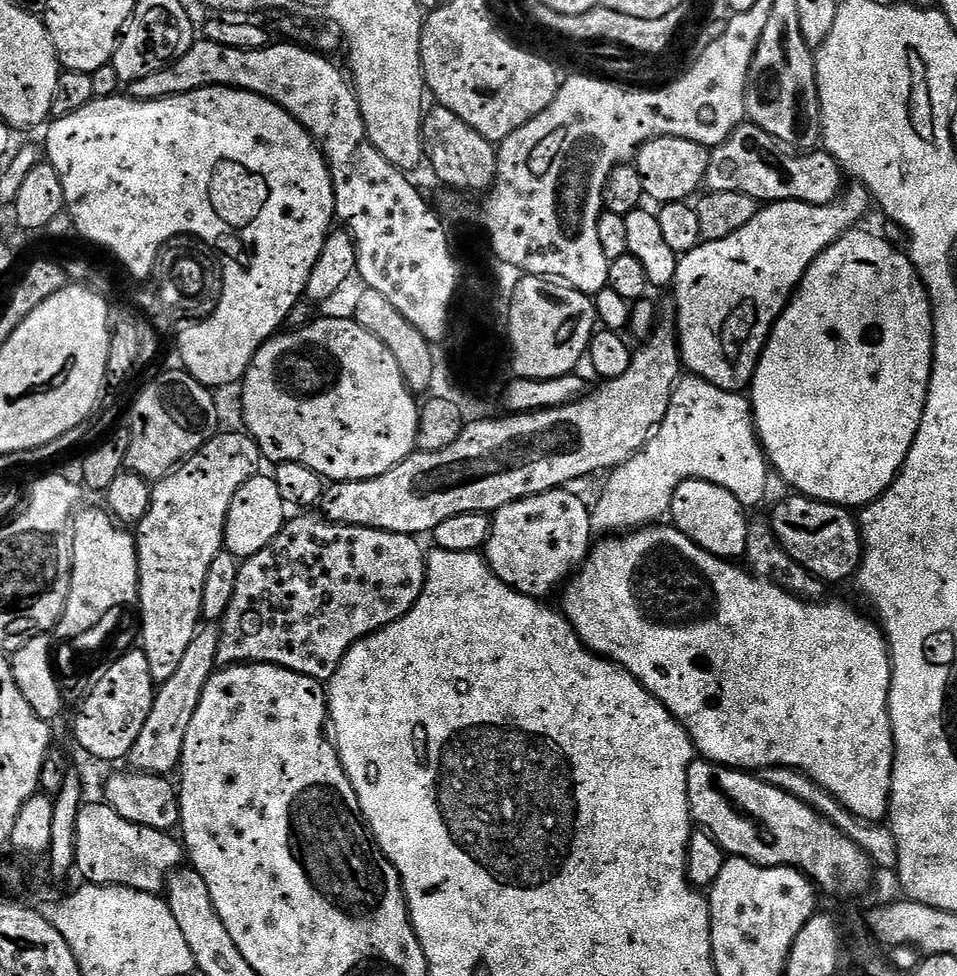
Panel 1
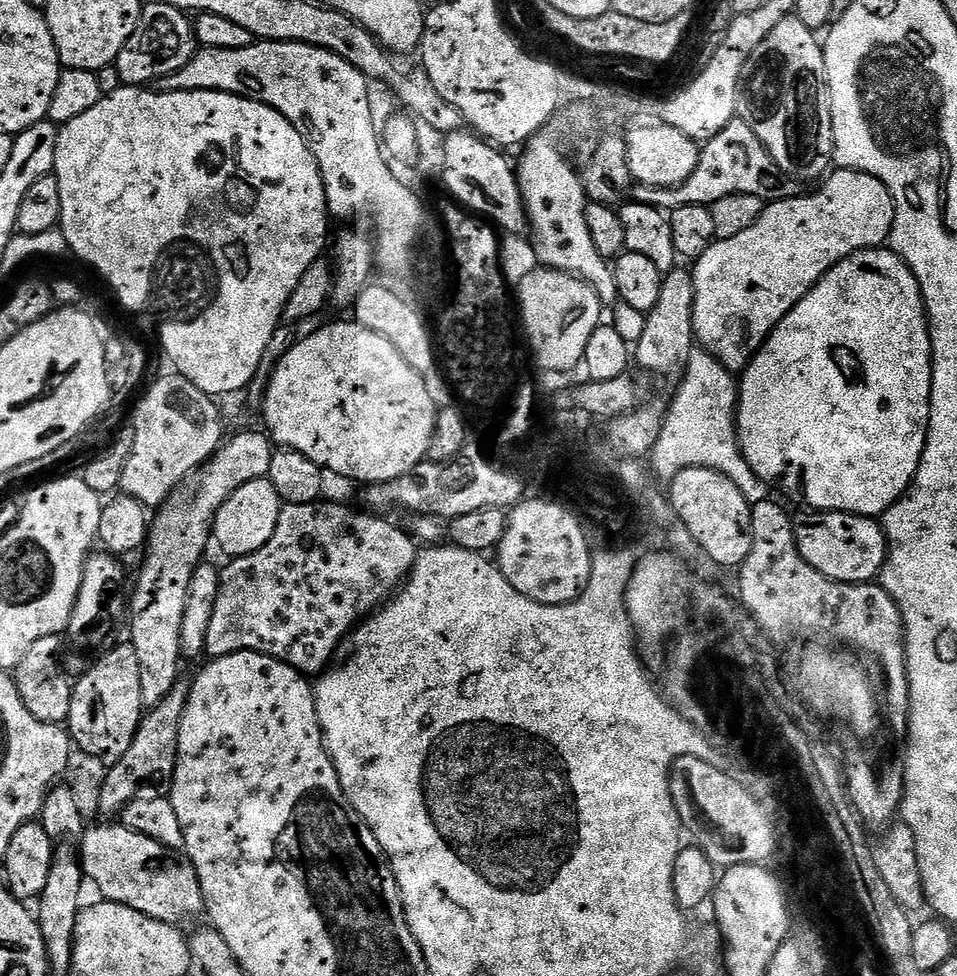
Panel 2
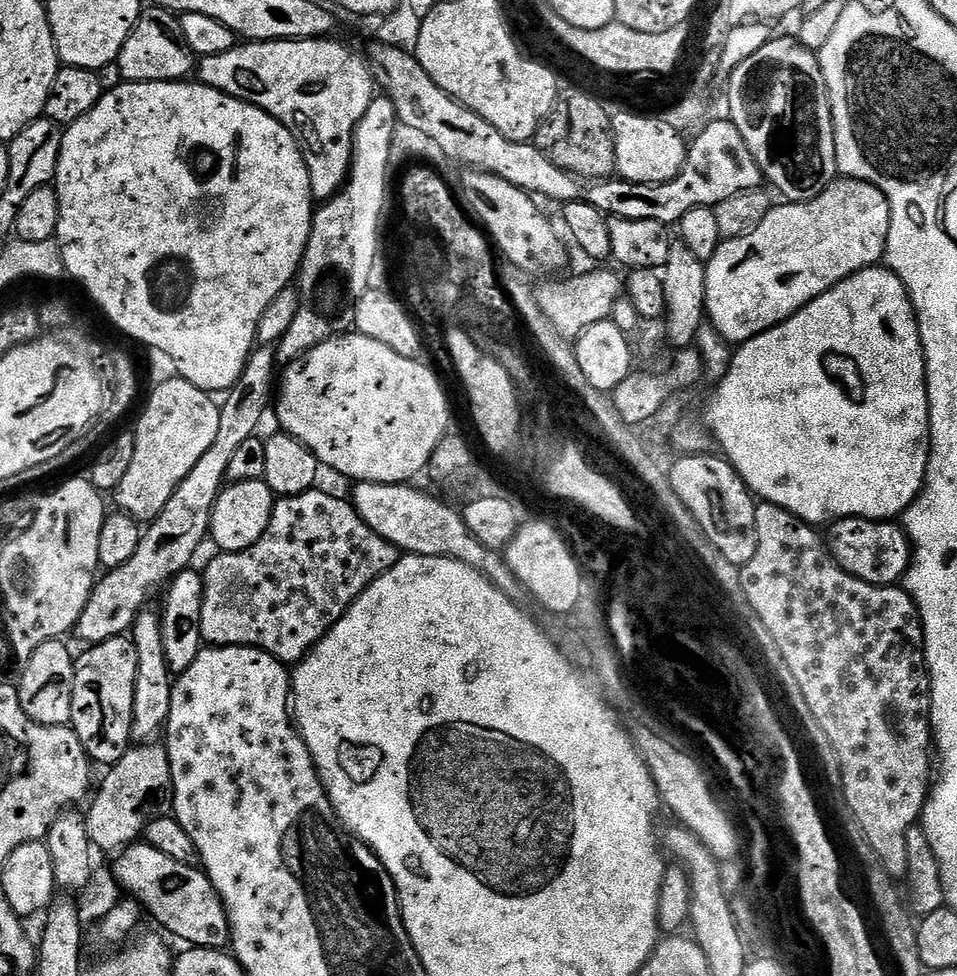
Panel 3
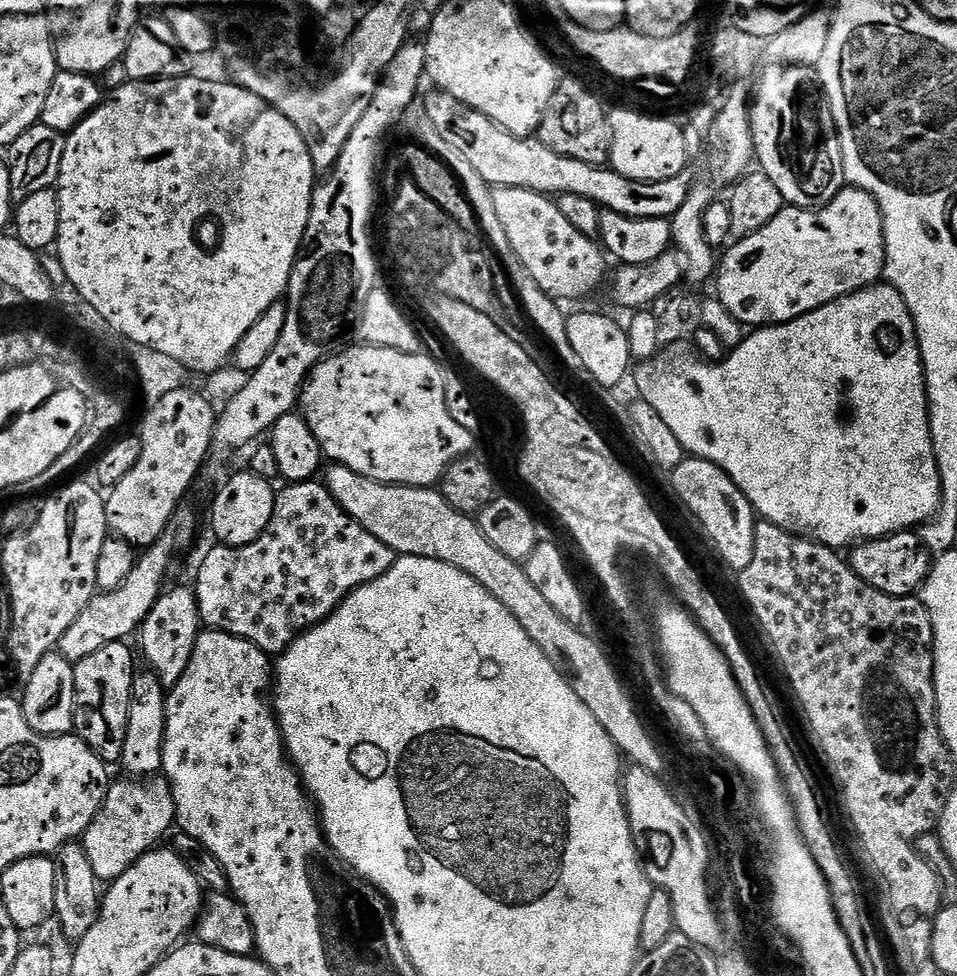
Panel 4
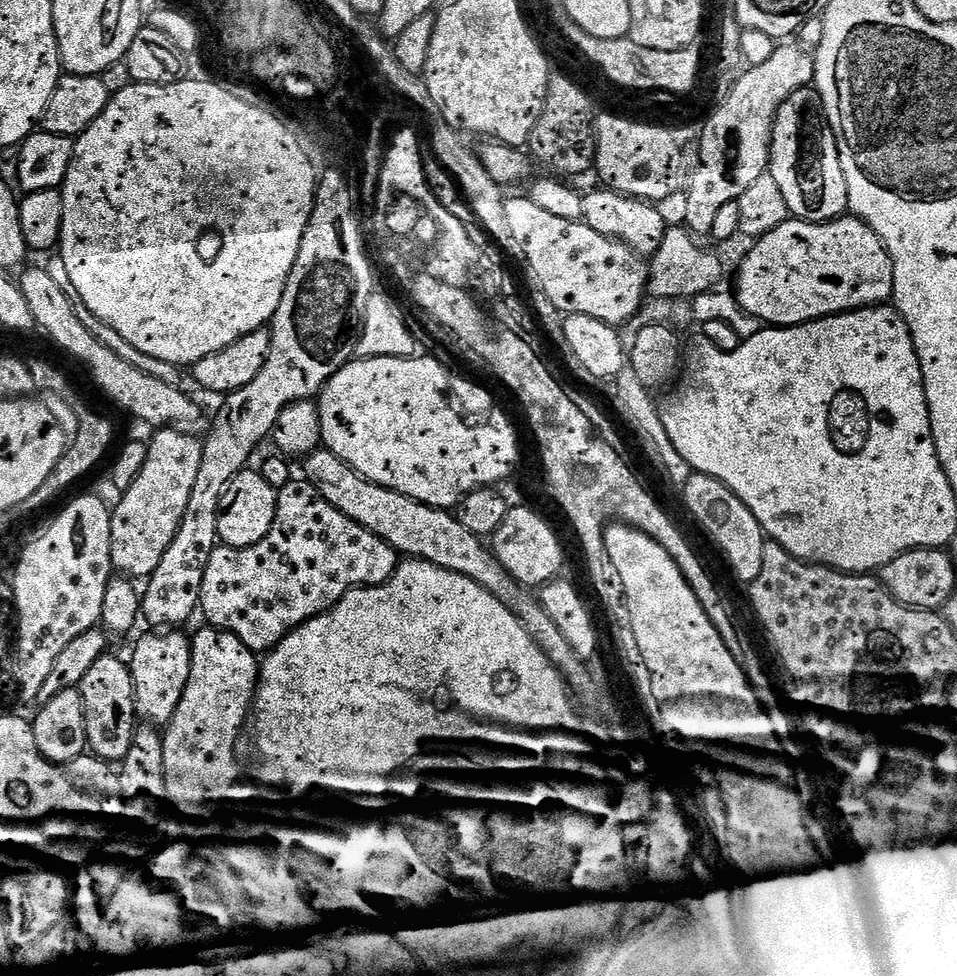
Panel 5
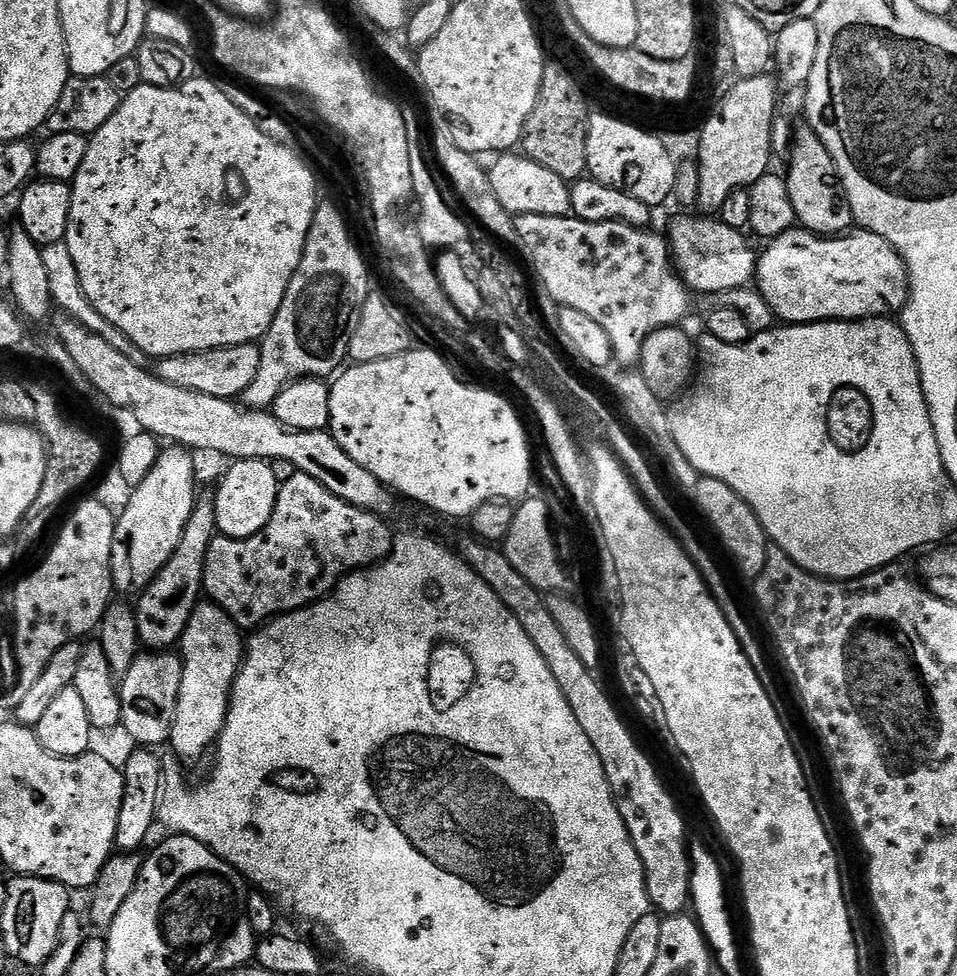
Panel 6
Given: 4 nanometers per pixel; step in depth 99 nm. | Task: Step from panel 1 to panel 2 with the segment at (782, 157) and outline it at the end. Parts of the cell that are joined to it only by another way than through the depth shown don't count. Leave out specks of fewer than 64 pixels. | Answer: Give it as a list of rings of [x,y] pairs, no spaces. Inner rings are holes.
[[[733,118],[725,128],[718,130],[718,134],[714,134],[714,138],[703,141],[698,166],[694,166],[694,174],[690,174],[686,182],[682,182],[677,188],[636,184],[631,189],[630,196],[637,204],[671,210],[691,204],[711,206],[722,198],[730,198],[730,194],[754,194],[754,198],[771,202],[789,200],[797,192],[797,181],[789,178],[774,162],[774,158],[770,158],[766,146],[758,142],[758,134],[754,134],[754,130],[746,126],[746,122]]]

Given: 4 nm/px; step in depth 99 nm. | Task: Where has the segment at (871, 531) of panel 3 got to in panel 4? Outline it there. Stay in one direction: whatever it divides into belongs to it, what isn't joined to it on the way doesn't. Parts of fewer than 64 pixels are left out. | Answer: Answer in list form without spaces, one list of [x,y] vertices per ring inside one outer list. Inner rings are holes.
[[[915,531],[896,532],[892,536],[883,536],[877,540],[861,540],[851,549],[852,556],[847,557],[848,565],[874,590],[891,596],[910,596],[923,588],[928,571],[932,568],[932,556],[923,539]]]

